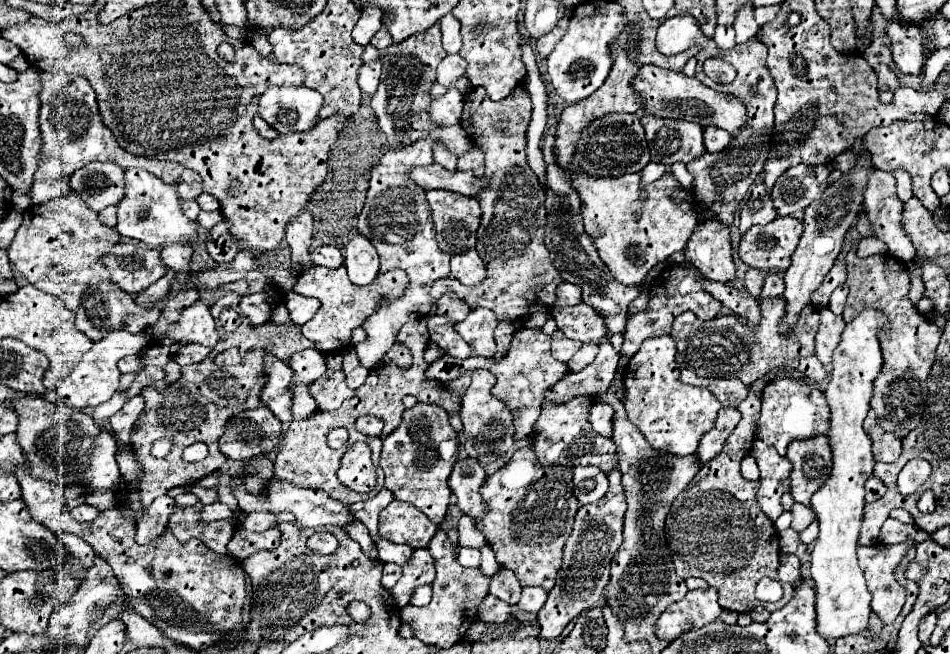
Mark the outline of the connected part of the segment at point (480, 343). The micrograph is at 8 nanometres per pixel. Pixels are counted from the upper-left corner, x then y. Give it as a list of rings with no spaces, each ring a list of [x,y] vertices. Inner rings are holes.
[[[476,308],[468,314],[468,318],[464,318],[462,322],[456,322],[454,328],[464,338],[464,342],[472,346],[474,356],[490,358],[496,350],[496,342],[492,336],[496,324],[498,324],[498,318],[492,314],[492,310]]]

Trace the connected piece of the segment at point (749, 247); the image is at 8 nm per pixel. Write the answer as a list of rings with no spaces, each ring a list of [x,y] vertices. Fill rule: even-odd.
[[[786,216],[776,218],[766,226],[750,228],[738,246],[740,260],[756,270],[778,266],[786,270],[802,234],[802,222]]]

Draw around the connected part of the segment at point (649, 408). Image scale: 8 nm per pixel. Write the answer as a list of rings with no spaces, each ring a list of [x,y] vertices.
[[[670,336],[648,338],[626,366],[626,412],[632,424],[640,428],[646,440],[672,454],[694,454],[704,432],[712,430],[720,410],[718,398],[708,388],[680,382],[680,368],[674,362],[676,344]]]

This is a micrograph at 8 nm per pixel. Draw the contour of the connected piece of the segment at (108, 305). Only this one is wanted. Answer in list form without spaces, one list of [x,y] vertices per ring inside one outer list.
[[[70,194],[68,198],[56,198],[26,210],[8,256],[14,268],[32,286],[60,296],[62,302],[74,310],[76,328],[96,342],[112,330],[128,330],[132,334],[142,332],[160,318],[160,310],[136,306],[130,294],[124,294],[124,290],[110,282],[100,258],[118,242],[118,230],[104,226],[98,212],[90,210],[80,194]]]

